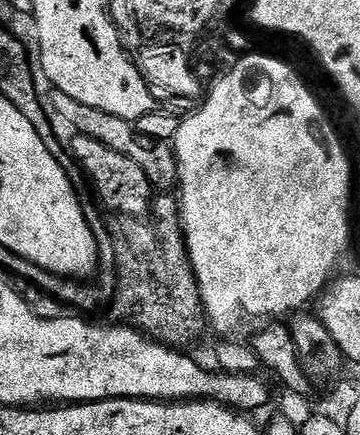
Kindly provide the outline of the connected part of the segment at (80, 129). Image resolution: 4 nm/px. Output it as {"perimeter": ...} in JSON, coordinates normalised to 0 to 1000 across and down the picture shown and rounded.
{"perimeter":[[[150,209],[144,255],[169,264],[169,276],[181,285],[194,285],[200,299],[217,313],[250,313],[275,326],[286,326],[286,336],[297,336],[308,345],[331,345],[331,354],[353,354],[353,363],[364,363],[364,372],[375,372],[386,382],[386,391],[397,391],[397,400],[408,400],[417,423],[444,428],[444,423],[481,423],[492,414],[492,372],[483,359],[483,333],[453,322],[425,322],[408,308],[381,303],[381,287],[372,278],[344,276],[342,271],[319,271],[319,262],[297,262],[286,253],[264,253],[253,244],[231,244],[219,234],[208,234],[208,225],[186,225],[186,216]]]}

